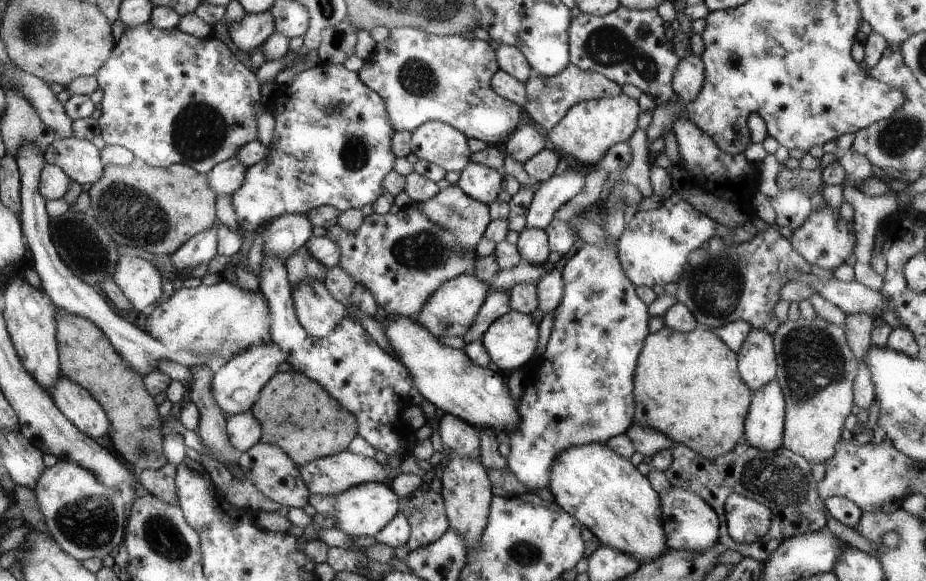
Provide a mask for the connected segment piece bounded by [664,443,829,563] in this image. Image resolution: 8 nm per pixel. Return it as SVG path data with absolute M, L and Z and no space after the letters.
M744 443L737 445L732 452L712 460L701 457L683 444L676 444L671 453L673 459L664 471L671 486L698 493L698 496L710 504L720 516L720 528L724 536L728 532L724 520L724 504L732 493L758 501L771 510L773 519L768 532L760 538L760 546L743 545L734 539L726 539L725 548L765 563L782 541L826 529L829 512L825 509L824 499L819 495L812 464L783 446L775 451L762 451L754 450L750 443Z

